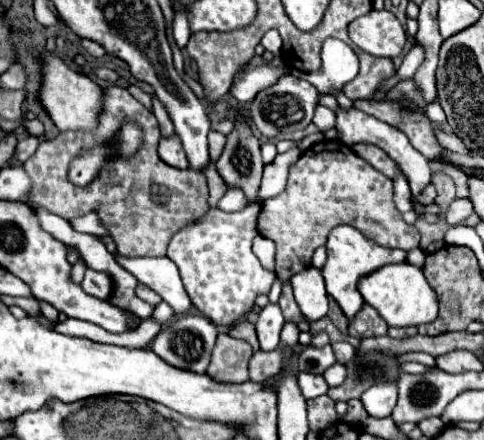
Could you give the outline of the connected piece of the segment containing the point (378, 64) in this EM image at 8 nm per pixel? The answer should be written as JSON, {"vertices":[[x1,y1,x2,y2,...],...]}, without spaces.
{"vertices":[[361,49,353,51,359,57,361,69,359,75,343,87,343,91,349,99,369,99,371,95,377,95,377,89,395,75,395,67,387,57,373,57]]}

